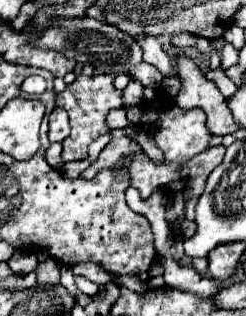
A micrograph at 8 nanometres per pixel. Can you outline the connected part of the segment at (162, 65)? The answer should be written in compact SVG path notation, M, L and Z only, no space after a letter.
M146 37L140 41L140 47L144 49L144 61L154 65L164 79L172 77L172 63L170 63L170 57L168 53L162 49L162 45L158 43L156 37Z

